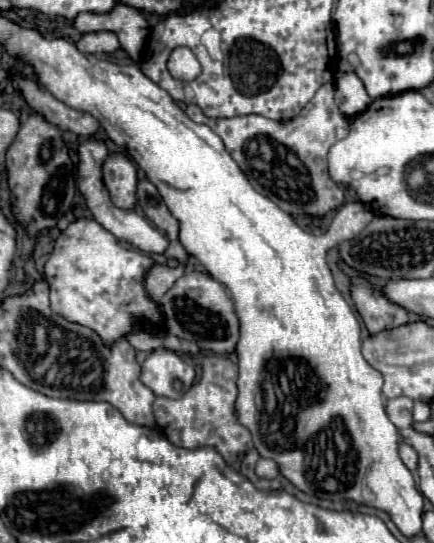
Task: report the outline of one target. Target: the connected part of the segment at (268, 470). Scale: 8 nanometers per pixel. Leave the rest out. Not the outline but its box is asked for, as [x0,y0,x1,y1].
[257,460,279,480]

